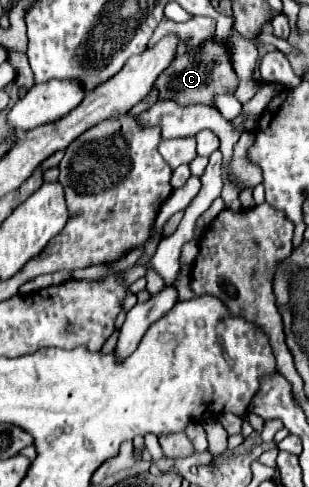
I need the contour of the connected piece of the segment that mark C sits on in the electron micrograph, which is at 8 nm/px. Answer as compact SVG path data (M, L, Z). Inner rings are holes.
M207 40L195 54L183 54L177 56L171 66L157 78L157 88L159 88L159 98L167 100L173 98L179 104L213 104L213 96L219 92L233 92L237 86L237 76L231 68L229 52L215 44L213 40Z

